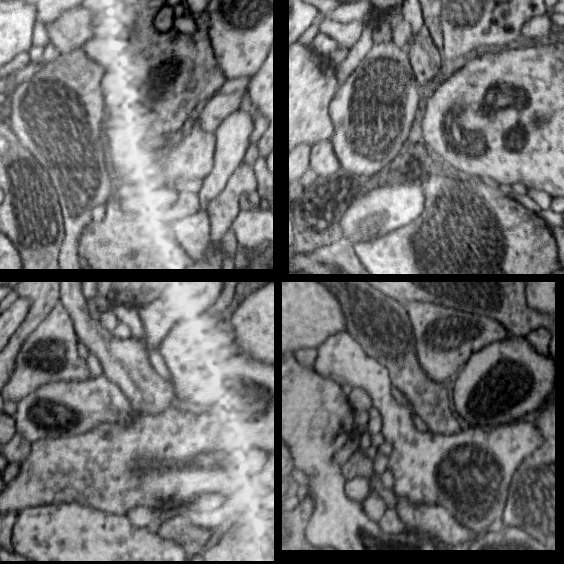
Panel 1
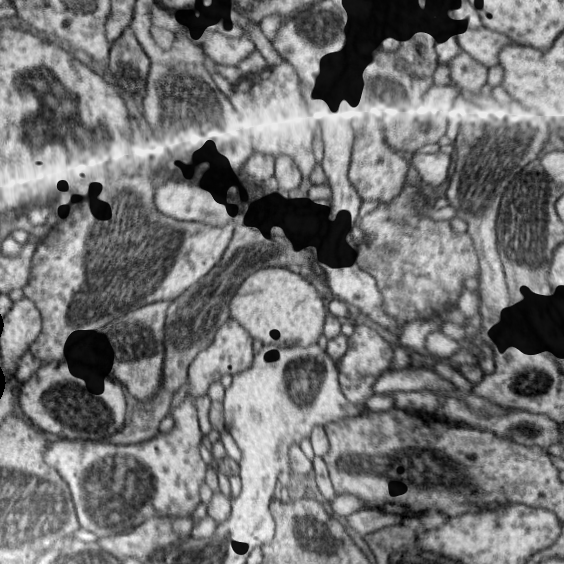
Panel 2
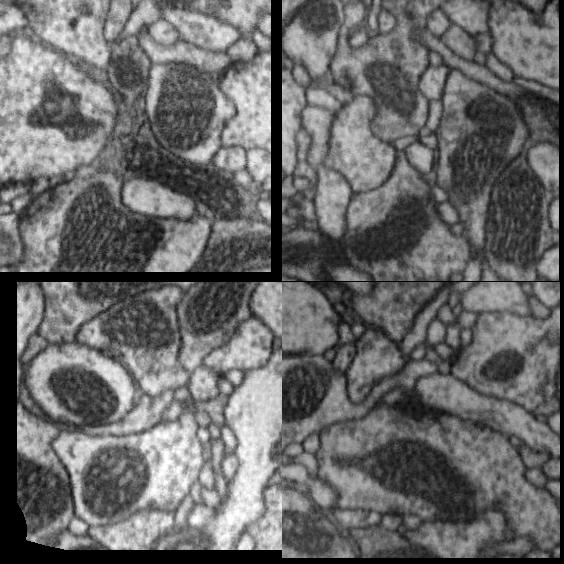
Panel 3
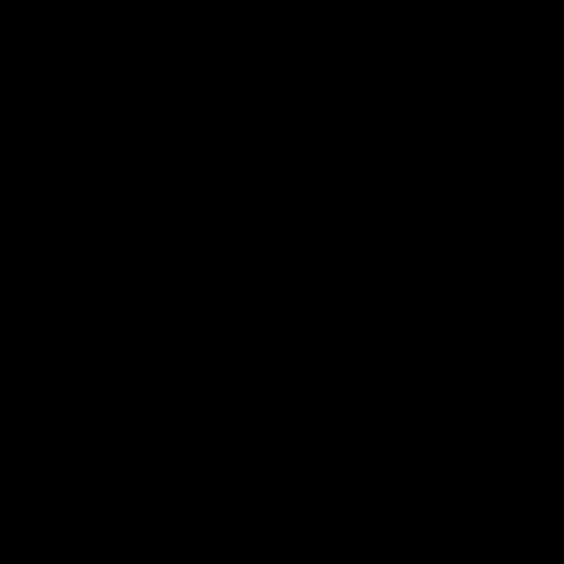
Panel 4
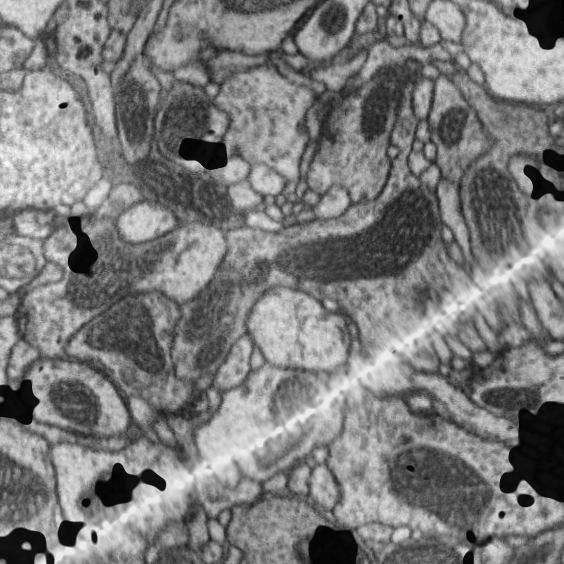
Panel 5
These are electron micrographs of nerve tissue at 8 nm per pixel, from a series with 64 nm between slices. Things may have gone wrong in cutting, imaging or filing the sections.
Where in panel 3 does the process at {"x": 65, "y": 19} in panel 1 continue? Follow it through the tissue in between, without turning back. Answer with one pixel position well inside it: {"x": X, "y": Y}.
{"x": 456, "y": 38}

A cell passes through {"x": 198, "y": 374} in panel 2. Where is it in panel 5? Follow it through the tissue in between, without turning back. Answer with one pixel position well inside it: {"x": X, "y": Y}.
{"x": 235, "y": 370}

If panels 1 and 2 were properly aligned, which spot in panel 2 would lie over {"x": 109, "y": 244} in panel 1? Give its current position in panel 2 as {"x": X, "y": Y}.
{"x": 447, "y": 262}

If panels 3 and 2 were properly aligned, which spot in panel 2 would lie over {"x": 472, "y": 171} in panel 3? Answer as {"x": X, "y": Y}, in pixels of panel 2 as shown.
{"x": 482, "y": 173}

